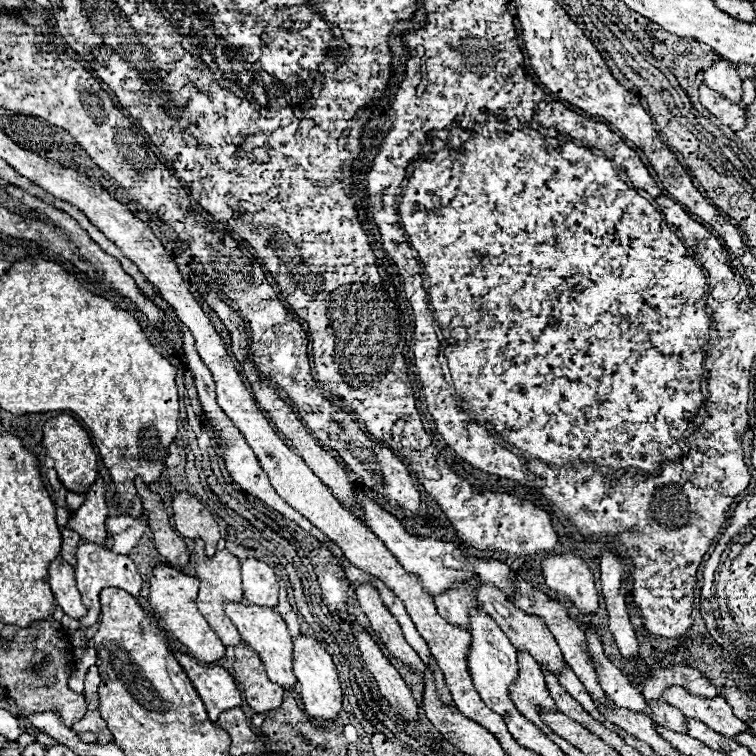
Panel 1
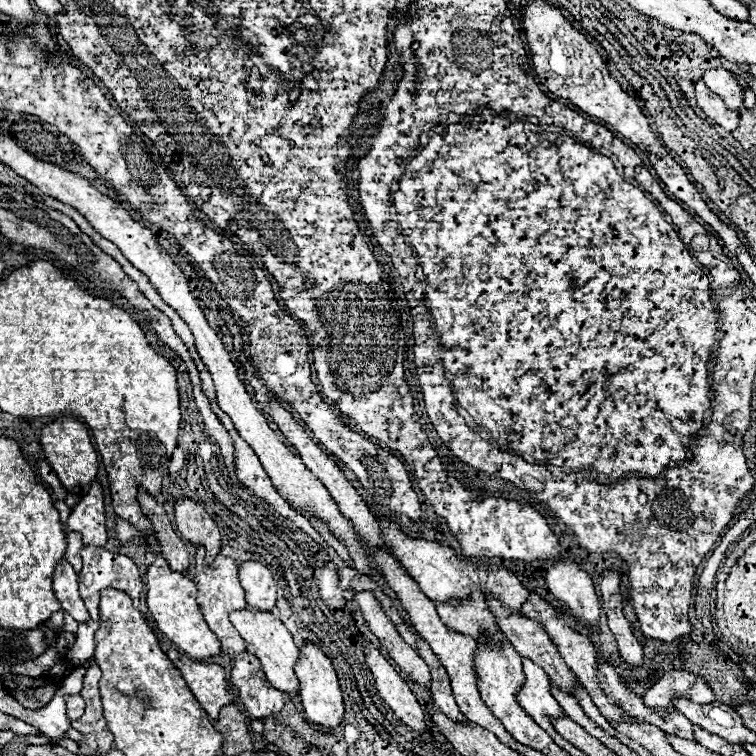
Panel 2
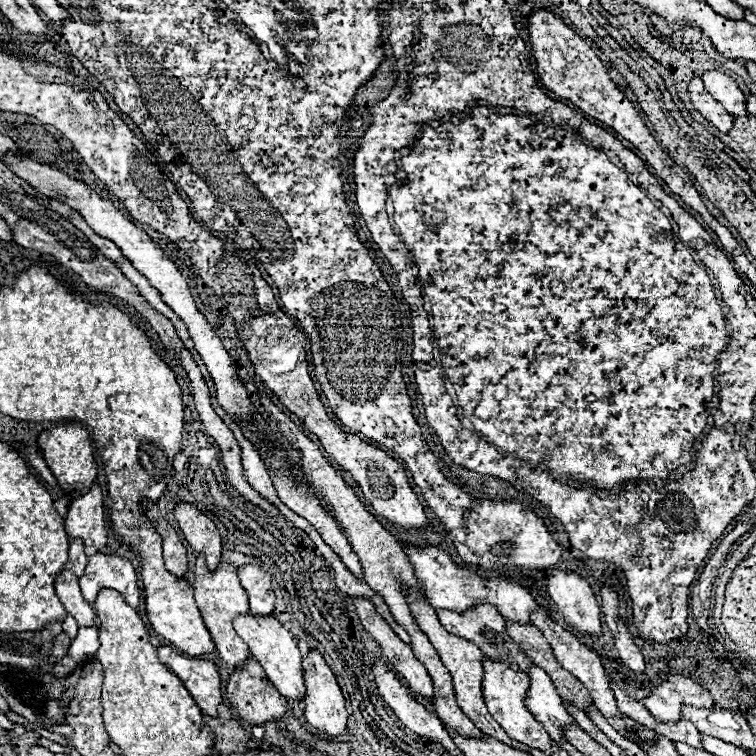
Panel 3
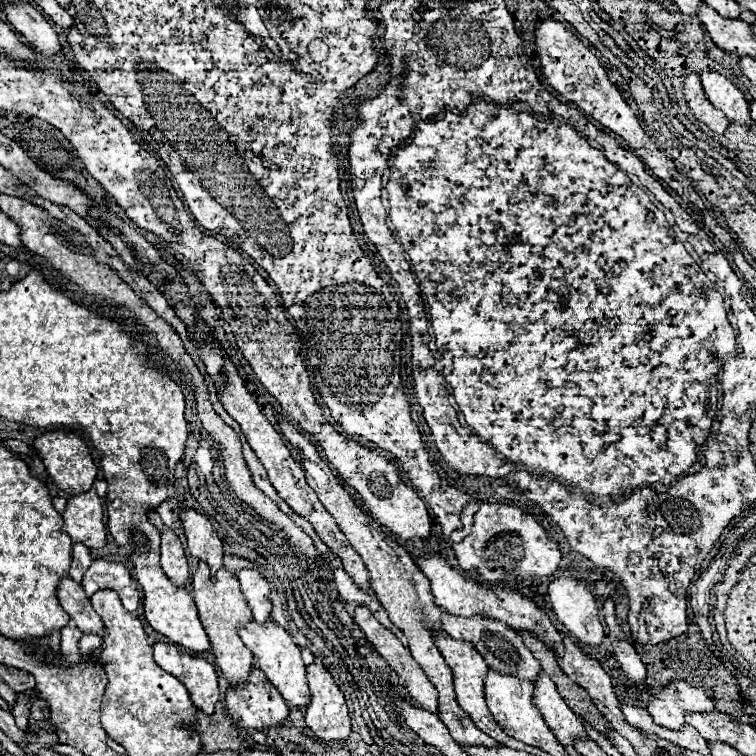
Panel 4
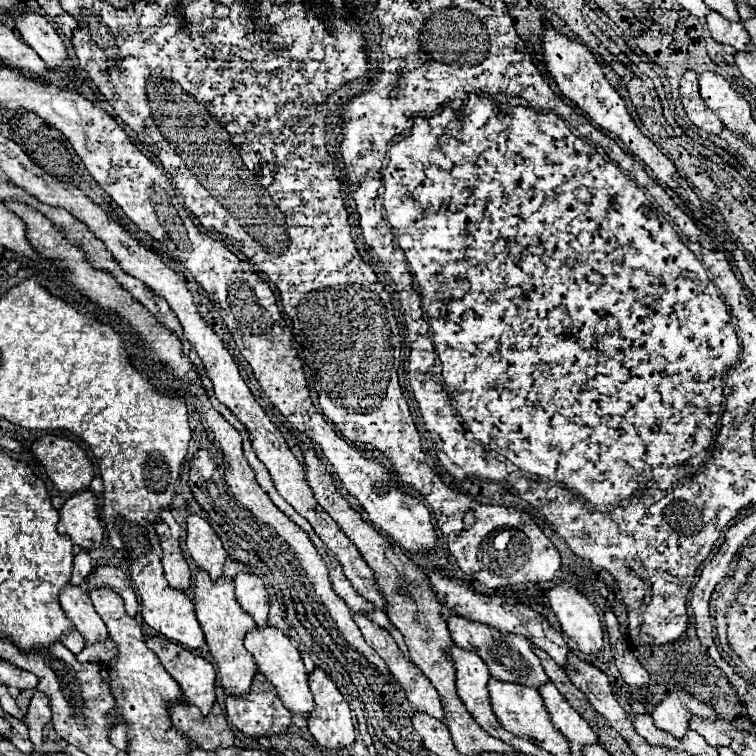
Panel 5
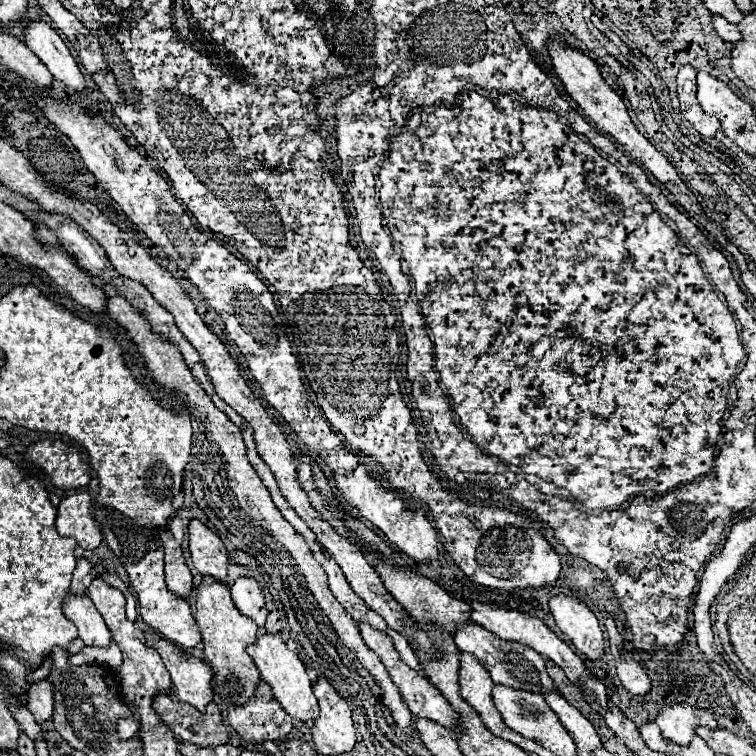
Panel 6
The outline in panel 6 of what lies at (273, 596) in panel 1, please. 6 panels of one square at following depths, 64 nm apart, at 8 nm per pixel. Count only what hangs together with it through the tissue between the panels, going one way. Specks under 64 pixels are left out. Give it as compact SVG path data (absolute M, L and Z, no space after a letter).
M248 576L236 578L232 584L232 600L244 616L252 618L258 626L264 626L268 610L266 610L262 590L254 578L248 578Z

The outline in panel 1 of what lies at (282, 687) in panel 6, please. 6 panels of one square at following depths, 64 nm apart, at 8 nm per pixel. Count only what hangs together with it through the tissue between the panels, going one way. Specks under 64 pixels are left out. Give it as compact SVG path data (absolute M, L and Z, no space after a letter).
M226 604L226 614L232 618L234 626L238 628L238 632L242 634L244 642L258 652L258 656L262 658L268 678L284 688L294 686L294 674L292 674L292 638L290 632L286 628L284 618L274 612L272 608L258 608L256 604Z

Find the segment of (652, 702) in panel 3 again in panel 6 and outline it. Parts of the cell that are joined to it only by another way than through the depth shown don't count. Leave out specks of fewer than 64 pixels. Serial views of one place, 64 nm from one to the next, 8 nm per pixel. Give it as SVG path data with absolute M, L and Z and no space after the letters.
M674 702L674 704L662 706L660 714L656 716L656 724L662 730L664 738L676 744L690 744L690 738L694 736L694 726L698 724L718 726L710 710L692 706L688 702Z

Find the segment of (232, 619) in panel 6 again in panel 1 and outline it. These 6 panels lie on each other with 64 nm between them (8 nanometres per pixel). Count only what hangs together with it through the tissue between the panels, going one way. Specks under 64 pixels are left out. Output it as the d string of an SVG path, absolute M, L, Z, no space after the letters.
M202 540L194 542L194 558L196 558L196 578L200 580L200 592L198 592L198 610L208 620L210 628L220 636L220 640L226 646L238 646L242 644L238 630L234 628L232 620L224 614L224 602L242 602L242 580L240 580L240 562L234 554L230 554L226 548L216 550L214 556L204 554Z

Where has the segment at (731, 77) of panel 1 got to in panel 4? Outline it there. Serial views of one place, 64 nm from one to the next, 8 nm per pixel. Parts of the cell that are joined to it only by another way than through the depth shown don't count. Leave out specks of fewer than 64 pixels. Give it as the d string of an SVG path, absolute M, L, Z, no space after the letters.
M706 70L700 74L700 78L702 78L702 86L704 86L708 100L716 108L720 108L732 124L734 122L752 124L750 108L748 108L744 94L726 76L712 72L712 70Z

